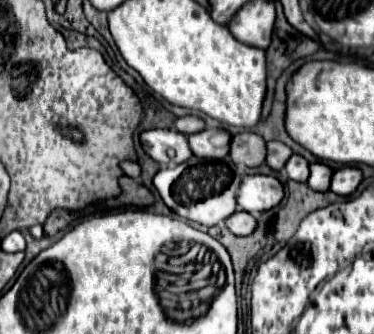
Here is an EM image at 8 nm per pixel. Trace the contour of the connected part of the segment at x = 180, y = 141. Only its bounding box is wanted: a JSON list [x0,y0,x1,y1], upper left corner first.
[140,129,192,165]

